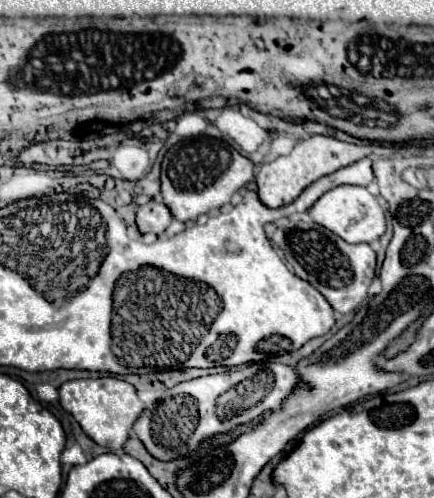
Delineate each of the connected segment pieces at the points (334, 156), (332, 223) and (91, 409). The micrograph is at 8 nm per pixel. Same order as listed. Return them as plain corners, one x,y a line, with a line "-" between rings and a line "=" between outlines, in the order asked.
311,136
309,140
301,140
291,154
287,156
279,156
277,160
259,166
255,180
257,180
257,194
259,200
267,206
267,208
281,208
291,204
307,186
311,186
315,180
337,172
343,166
349,166
369,154
391,154
391,148
383,148
383,146
357,146
357,144
349,144
349,142
341,142
333,136
=
337,186
329,192
325,192
311,208
309,208
309,216
325,226
327,230
331,230
333,234
337,234
339,238
343,238
349,244
359,244
359,242
373,242
379,240
387,228
387,220
385,220
385,210
381,208
379,200
375,196
371,196
367,192
367,188
363,186
=
85,378
85,380
69,380
59,388
59,402
63,410
67,410
83,428
83,432
109,450
119,450
129,438
129,430
137,416
143,412
145,404
137,398
137,392
131,384
117,378

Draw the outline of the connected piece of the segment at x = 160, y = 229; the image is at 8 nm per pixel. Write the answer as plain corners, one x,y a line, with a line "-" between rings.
151,200
145,206
137,208
137,226
139,226
141,234
153,232
153,234
161,236
165,232
165,228
169,226
169,222
171,222
169,208
161,202

